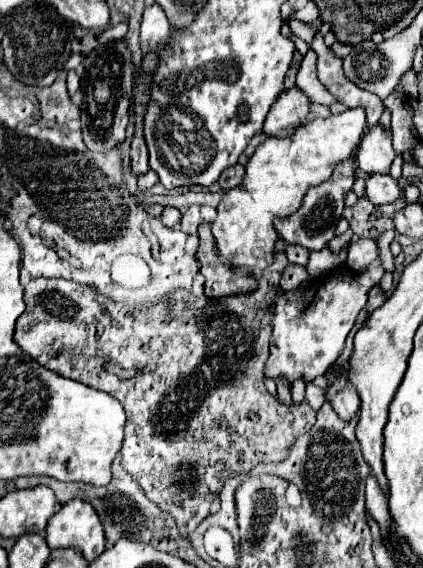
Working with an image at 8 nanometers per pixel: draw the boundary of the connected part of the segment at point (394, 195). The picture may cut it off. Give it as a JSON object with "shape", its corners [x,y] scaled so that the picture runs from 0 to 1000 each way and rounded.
{"shape":[[[877,306],[863,317],[863,345],[877,359],[920,359],[943,349],[943,327],[939,317],[929,317],[920,306]]]}

